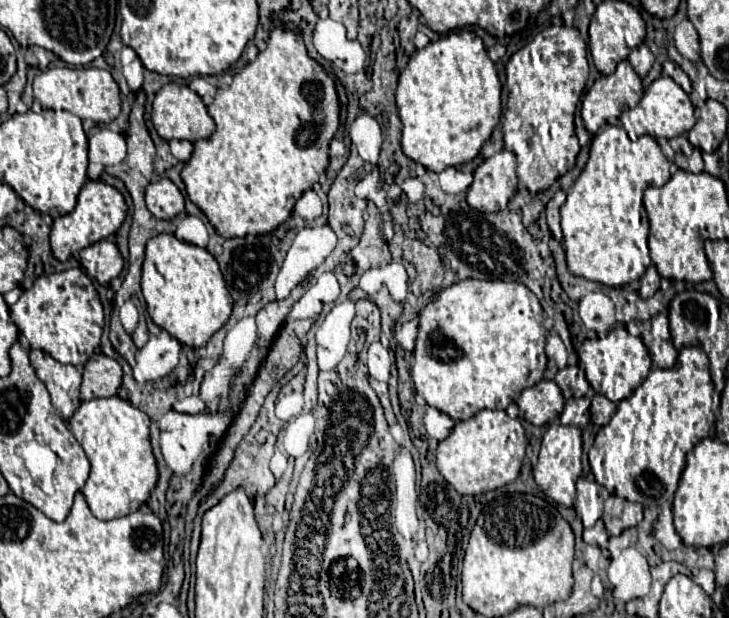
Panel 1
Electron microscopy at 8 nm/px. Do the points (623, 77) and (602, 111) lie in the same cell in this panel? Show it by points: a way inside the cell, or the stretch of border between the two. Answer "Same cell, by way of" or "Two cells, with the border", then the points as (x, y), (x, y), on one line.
Same cell, by way of (614, 96)

